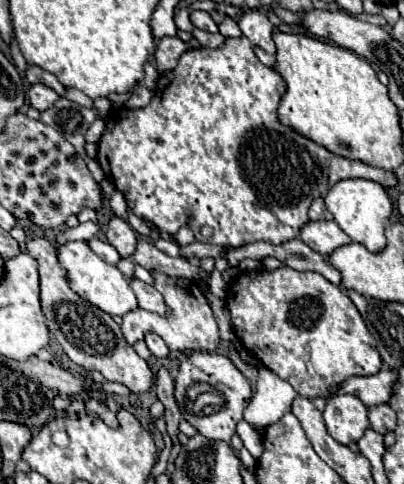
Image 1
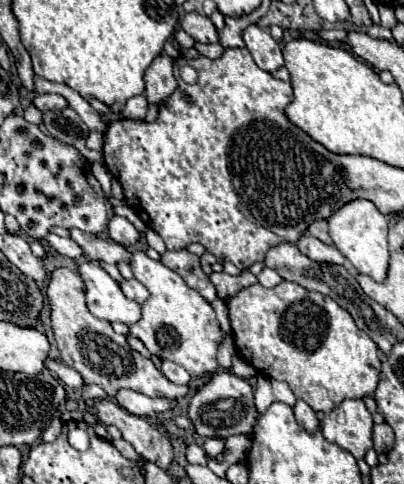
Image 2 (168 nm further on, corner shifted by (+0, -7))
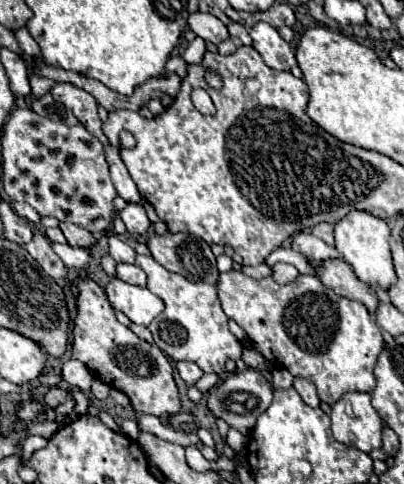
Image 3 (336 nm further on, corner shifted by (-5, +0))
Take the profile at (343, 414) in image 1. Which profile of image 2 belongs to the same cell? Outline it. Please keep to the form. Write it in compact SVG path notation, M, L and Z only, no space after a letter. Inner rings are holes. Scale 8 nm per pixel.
M344 400L322 420L322 434L354 458L364 458L372 448L372 416L362 400Z

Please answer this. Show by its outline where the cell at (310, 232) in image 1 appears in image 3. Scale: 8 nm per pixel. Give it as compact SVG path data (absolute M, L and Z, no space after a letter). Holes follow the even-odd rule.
M305 231L297 233L293 237L293 241L291 241L291 249L297 251L297 253L301 253L301 255L305 255L307 259L311 259L315 263L325 261L325 259L341 257L335 247L325 245L325 241L321 241L319 237L313 237L313 233L309 233L309 231L307 233Z

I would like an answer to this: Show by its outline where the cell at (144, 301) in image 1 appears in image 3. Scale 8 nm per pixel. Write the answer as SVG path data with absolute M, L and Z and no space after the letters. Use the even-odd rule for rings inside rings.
M117 263L117 279L131 285L141 285L141 287L145 287L147 283L145 273L137 265L129 265L129 263Z

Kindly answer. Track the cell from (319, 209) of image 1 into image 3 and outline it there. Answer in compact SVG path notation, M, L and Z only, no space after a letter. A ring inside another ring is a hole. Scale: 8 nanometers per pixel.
M319 223L311 229L311 233L319 239L323 239L327 245L333 245L333 225L331 223Z

